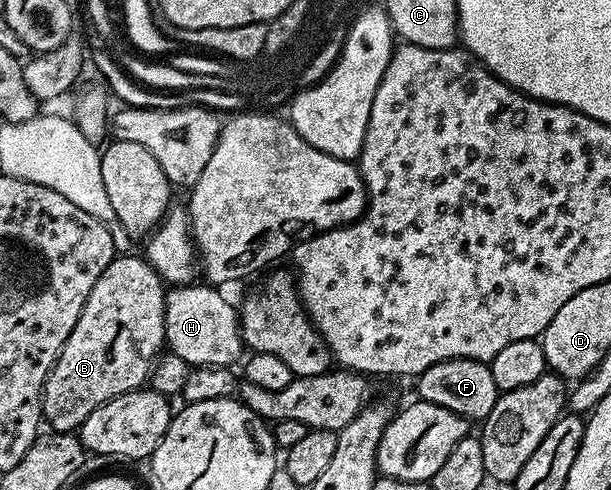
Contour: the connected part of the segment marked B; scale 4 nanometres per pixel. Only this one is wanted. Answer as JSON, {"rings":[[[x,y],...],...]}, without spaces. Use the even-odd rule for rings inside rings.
{"rings":[[[118,254],[96,278],[96,286],[88,294],[80,318],[68,334],[56,362],[46,379],[42,391],[42,419],[55,432],[74,432],[104,402],[120,394],[134,392],[149,381],[150,369],[154,367],[166,343],[164,330],[164,281],[153,266],[141,255]]]}

